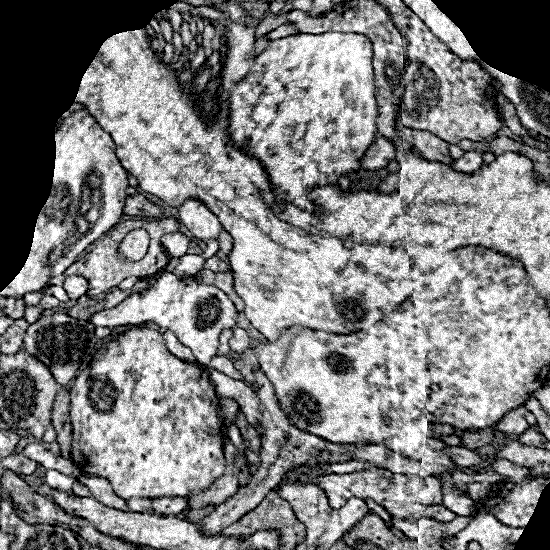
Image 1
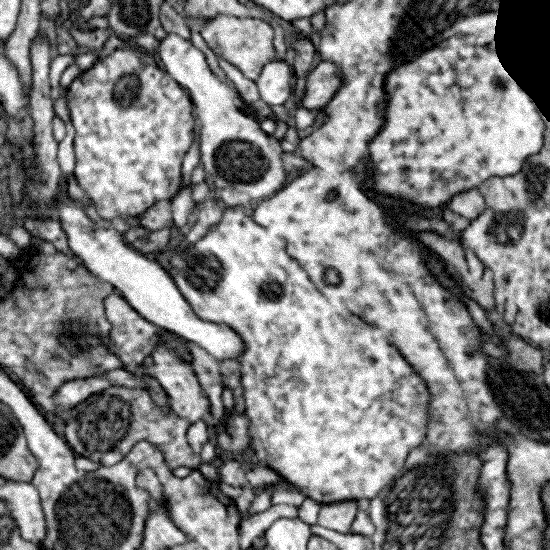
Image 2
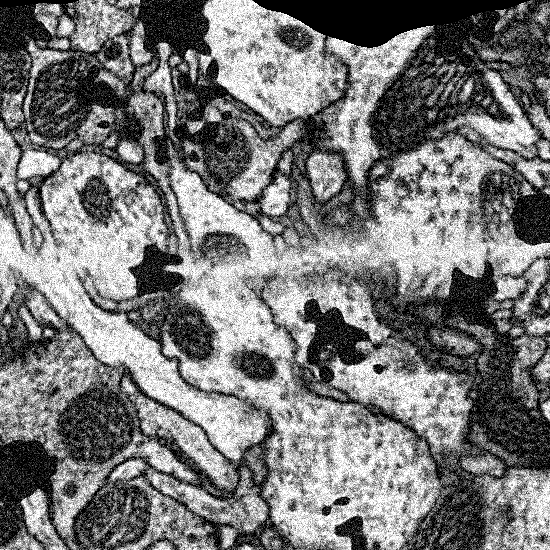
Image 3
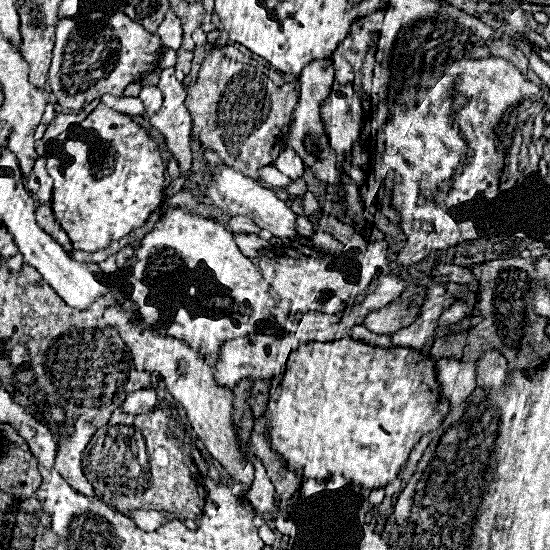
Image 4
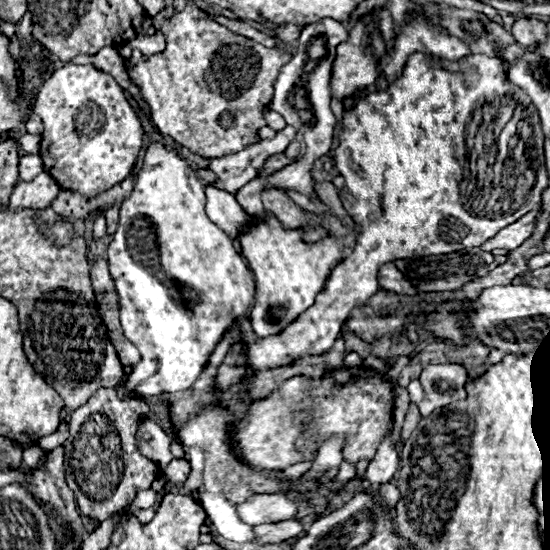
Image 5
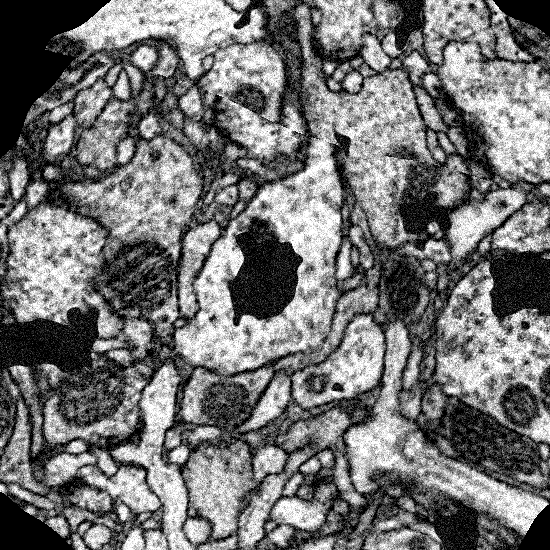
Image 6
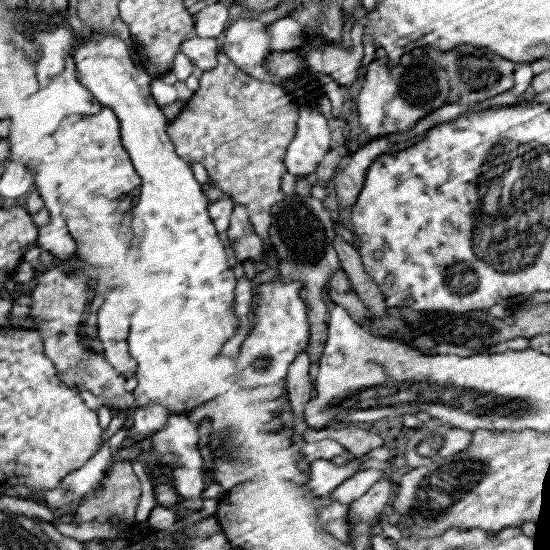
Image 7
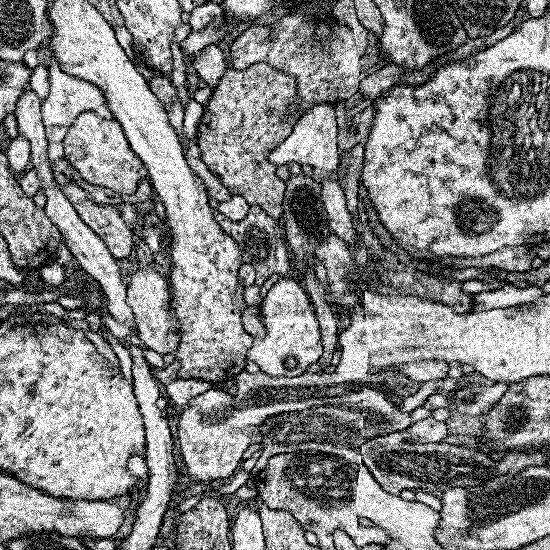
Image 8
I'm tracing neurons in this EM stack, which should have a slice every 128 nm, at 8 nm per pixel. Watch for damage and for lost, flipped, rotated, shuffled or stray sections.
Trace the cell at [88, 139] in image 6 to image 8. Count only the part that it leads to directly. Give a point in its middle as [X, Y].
[23, 226]

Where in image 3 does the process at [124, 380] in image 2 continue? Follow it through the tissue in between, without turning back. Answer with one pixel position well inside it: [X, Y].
[248, 512]

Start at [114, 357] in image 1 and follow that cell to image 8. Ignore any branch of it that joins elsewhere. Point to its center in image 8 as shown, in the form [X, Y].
[98, 149]

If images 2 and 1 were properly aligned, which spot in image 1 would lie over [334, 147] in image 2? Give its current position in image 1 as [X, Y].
[257, 220]

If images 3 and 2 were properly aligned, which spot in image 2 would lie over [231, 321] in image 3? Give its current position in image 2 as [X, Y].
[236, 248]

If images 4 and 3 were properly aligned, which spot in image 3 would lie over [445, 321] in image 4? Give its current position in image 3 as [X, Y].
[435, 400]

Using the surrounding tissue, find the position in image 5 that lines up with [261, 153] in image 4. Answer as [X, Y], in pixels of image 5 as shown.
[243, 111]

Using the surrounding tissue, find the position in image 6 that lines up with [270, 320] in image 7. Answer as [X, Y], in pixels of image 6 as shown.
[337, 353]

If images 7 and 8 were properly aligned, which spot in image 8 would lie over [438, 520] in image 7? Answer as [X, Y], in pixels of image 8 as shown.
[480, 473]

